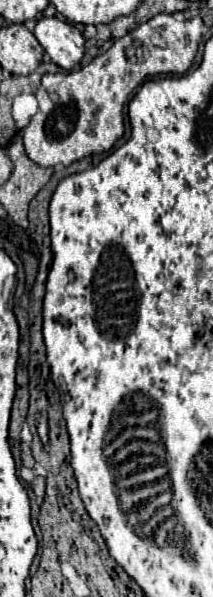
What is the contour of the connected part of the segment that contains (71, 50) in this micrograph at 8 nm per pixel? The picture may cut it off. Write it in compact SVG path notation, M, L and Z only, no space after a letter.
M44 16L36 22L34 36L42 44L50 60L60 68L72 70L80 64L84 56L84 36L74 24Z

